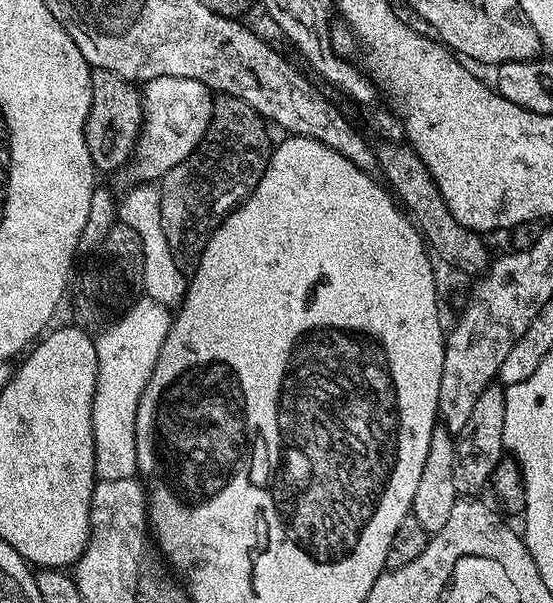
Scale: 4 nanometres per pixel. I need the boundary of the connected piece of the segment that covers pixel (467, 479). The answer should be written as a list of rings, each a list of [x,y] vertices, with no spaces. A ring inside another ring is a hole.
[[[499,384],[489,385],[482,395],[478,395],[478,404],[470,415],[470,423],[462,427],[455,438],[456,458],[454,459],[454,487],[457,494],[476,495],[479,489],[489,488],[498,463],[505,456],[506,450],[502,439],[502,427],[506,424],[506,399],[504,389]]]

